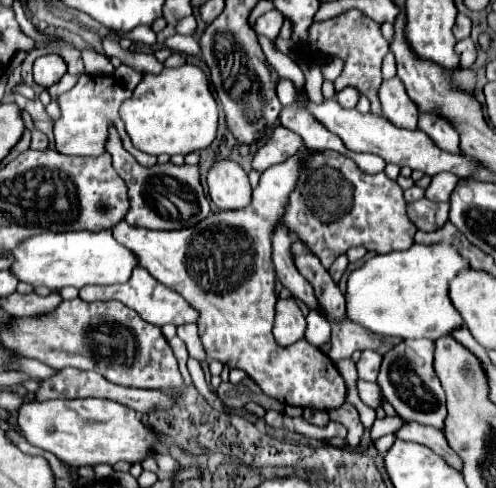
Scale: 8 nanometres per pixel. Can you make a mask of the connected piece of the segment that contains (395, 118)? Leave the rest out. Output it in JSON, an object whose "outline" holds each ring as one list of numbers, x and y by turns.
{"outline":[[397,76,381,82,379,100,381,100,383,116,391,124,395,124,399,128,407,128,407,130,415,130,417,128,419,110,413,104,413,100,407,96,405,86,403,86,403,82]]}

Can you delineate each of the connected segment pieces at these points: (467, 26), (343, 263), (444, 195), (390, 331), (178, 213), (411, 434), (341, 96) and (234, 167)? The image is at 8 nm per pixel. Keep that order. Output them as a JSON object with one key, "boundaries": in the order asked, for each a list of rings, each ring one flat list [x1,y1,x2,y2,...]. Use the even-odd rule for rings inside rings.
{"boundaries":[[[457,14,455,26,453,26,453,36,457,40,463,40,469,36,469,32,471,32,471,20,465,14]],[[341,254,333,264,331,264,331,268,329,268,329,274,331,274,331,278,335,280,335,282,339,282,339,278,343,276,343,272,345,272,345,268,347,268,347,264,349,264,349,260,347,260,347,254]],[[437,174,431,178,429,188,425,190,425,198,433,202,449,202,451,192,455,190,459,178,453,178,453,174]],[[413,244,407,250,401,252,389,252,381,256,369,258,361,268,353,270,347,278,347,318,359,326,365,326,367,330,381,334,381,336,395,336,403,340,417,340,417,338,429,338,437,340,441,336,447,336,451,330,463,326,461,316,457,314,455,306,449,302,447,296,447,284,451,278,459,274,459,270,467,268,467,260,451,246,451,244]],[[117,130,109,132,109,146,107,152,113,156,113,166,117,174,127,184,129,194,129,212,125,220,133,226,153,228,153,230,177,230,185,226,195,226,209,214,209,202,205,198,203,186,199,182,199,168,197,166,175,166,171,162,157,164,153,168,137,166,137,160,123,150,121,140,117,138]],[[407,422,407,424,397,432,397,438,423,444,423,446,431,448,435,454,439,454,441,458,445,458,445,462,447,462,449,466,453,466,455,470,461,470,461,468,463,468,461,458,459,458,459,456,455,454,455,450,449,446,445,434,439,432,439,430,433,428,433,426,423,426,423,424,417,424,417,422]],[[353,86,343,88,341,92,337,92,337,102,341,102,341,106,345,108,355,108,359,102,359,90]],[[217,160,207,172,209,196,219,210,237,210,249,204,251,184,235,160]]]}

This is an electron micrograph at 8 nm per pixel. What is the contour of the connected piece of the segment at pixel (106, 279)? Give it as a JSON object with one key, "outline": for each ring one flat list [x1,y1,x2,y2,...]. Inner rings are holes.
{"outline":[[111,230,101,232,45,232,31,238,25,238,19,246,11,250,13,264,9,272,19,280,31,286,47,286,51,290,73,286,83,288,87,284,119,284,127,282,137,258,125,246,121,246]]}

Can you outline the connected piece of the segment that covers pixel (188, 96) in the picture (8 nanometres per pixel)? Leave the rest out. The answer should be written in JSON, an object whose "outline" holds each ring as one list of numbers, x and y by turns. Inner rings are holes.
{"outline":[[185,64,181,68,163,68,159,74,145,74,133,90,133,96,119,108,119,116,141,152,189,154,207,148,217,134,217,102,209,90,209,80,199,66]]}

